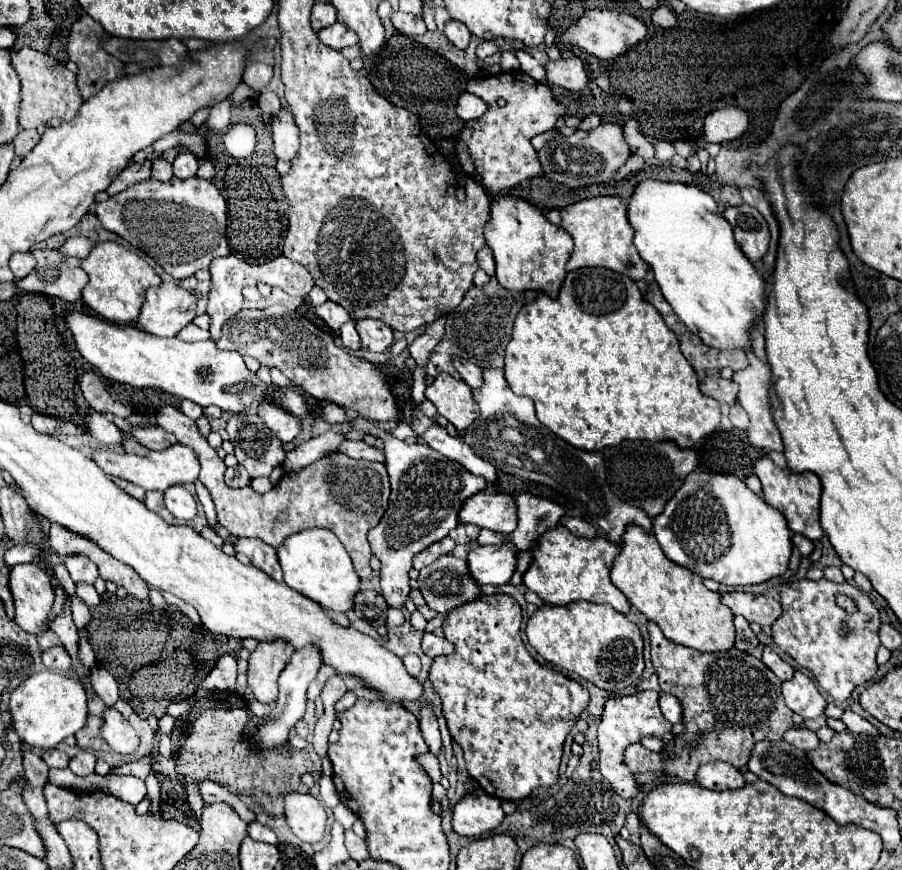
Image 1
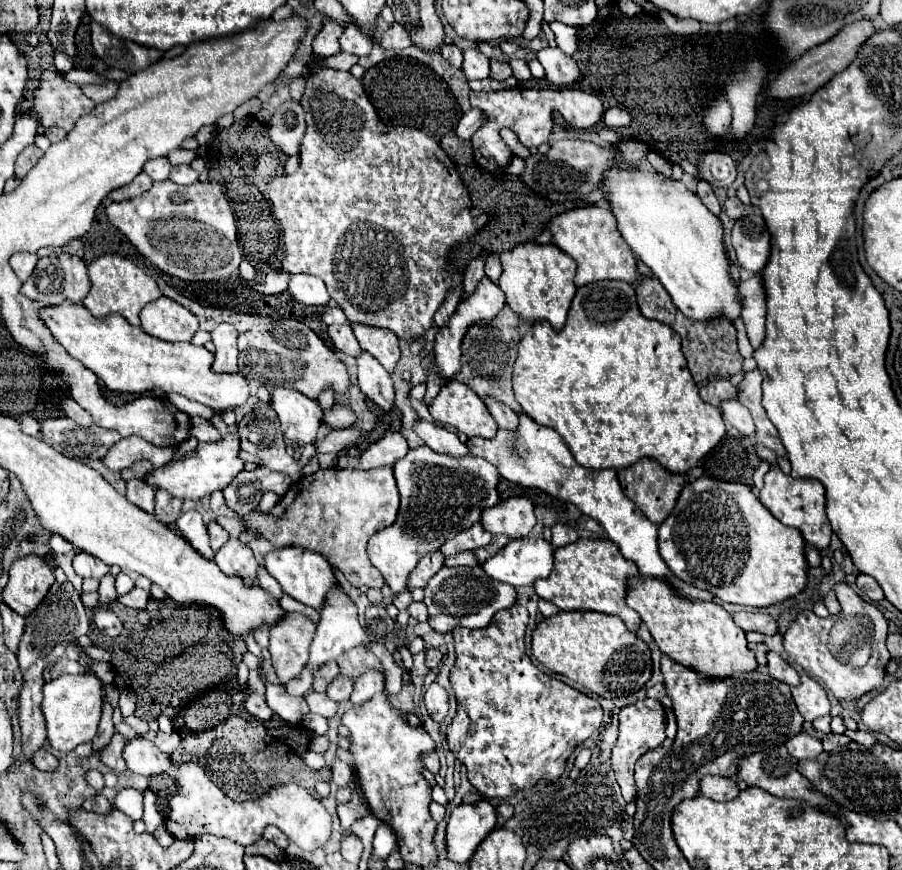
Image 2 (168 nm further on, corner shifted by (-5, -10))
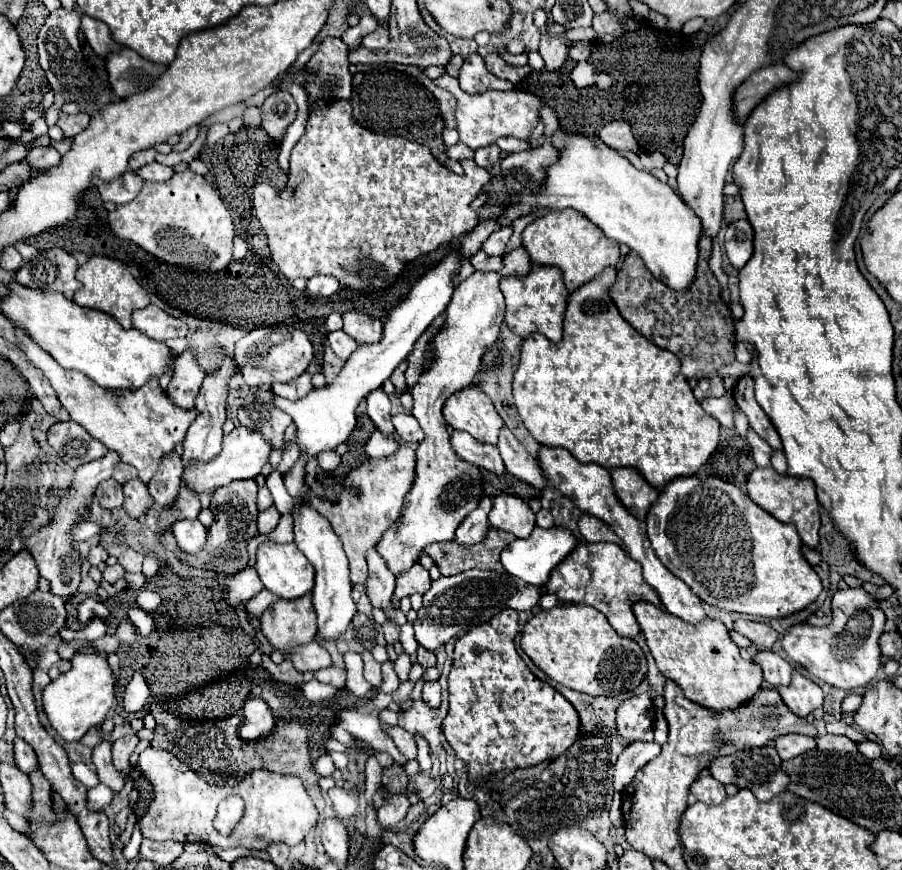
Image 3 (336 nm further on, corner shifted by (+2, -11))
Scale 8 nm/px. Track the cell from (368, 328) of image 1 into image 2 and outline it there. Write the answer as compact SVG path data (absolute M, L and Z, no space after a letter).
M353 323L353 333L363 347L363 351L371 353L391 375L395 371L397 361L399 361L399 339L389 331L389 329L379 329L371 325L359 325Z

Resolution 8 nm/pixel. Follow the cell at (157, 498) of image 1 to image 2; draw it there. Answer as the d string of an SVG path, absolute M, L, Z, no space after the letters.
M157 491L157 495L155 495L155 517L161 523L173 525L181 515L181 505L183 505L183 499L177 499L167 491Z

